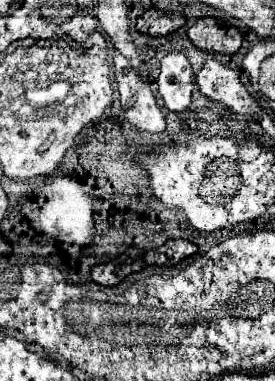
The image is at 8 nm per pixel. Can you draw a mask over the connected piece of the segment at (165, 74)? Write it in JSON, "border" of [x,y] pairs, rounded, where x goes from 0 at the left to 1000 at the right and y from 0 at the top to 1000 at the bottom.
{"border":[[[611,136],[582,168],[575,241],[611,289],[655,294],[691,273],[705,236],[705,184],[662,136]]]}

